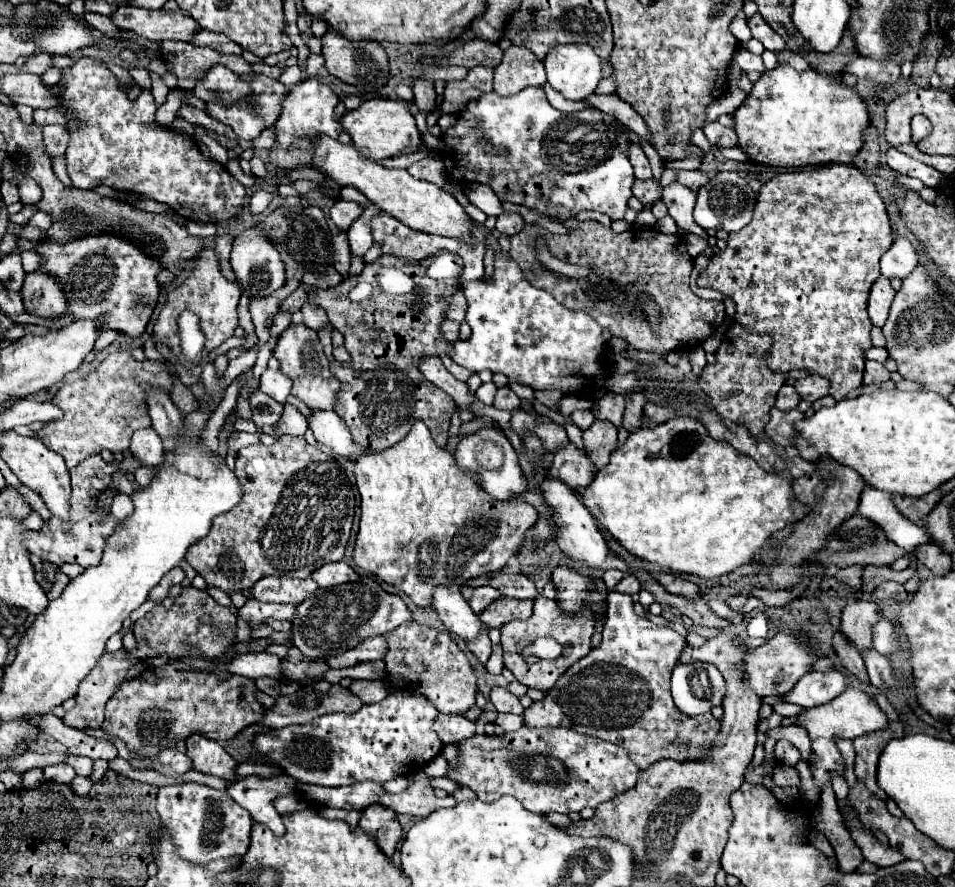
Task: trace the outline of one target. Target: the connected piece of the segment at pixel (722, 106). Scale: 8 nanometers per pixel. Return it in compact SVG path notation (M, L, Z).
M732 87L728 93L724 93L722 97L714 99L710 105L708 105L708 117L706 121L716 121L720 115L732 115L740 105L742 101L746 99L746 91L742 91L740 87Z

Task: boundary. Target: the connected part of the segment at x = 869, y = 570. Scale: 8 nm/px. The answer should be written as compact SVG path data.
M868 565L868 567L864 567L864 575L862 575L862 579L864 579L864 591L866 593L872 593L884 581L906 583L914 573L916 573L916 565L910 565L904 571L892 571L890 567L874 567L874 565Z

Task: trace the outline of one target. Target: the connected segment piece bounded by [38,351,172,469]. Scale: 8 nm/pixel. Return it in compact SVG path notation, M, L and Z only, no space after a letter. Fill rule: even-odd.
M128 351L110 353L98 369L88 373L84 379L60 387L60 391L52 397L52 403L64 411L64 417L46 423L42 431L38 431L38 437L46 443L46 447L64 457L68 469L102 449L124 451L128 449L130 437L136 429L150 427L146 387L166 387L166 391L172 391L172 375L157 362L136 361Z

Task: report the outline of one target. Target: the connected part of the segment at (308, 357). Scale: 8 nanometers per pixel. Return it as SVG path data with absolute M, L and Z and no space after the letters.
M288 325L276 343L274 357L280 361L280 371L292 379L294 397L302 399L310 409L334 409L334 399L340 385L330 373L330 363L316 331L308 329L306 325Z

